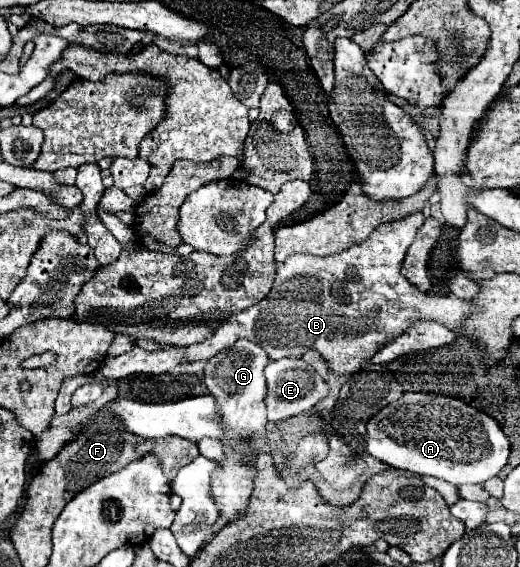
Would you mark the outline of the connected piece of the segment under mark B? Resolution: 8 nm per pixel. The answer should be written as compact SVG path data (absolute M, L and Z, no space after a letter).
M416 212L402 220L384 222L366 242L354 244L332 256L288 256L276 268L276 280L270 294L258 304L232 314L206 342L186 348L160 348L154 352L134 346L126 354L104 358L100 372L110 380L132 374L164 374L184 362L210 360L238 338L246 338L262 346L272 360L286 356L300 358L306 350L314 348L326 358L334 376L346 378L370 362L386 342L402 336L414 322L436 320L448 330L460 332L470 314L478 310L476 304L456 296L426 294L402 276L404 254L416 240L416 232L424 220L426 216Z

